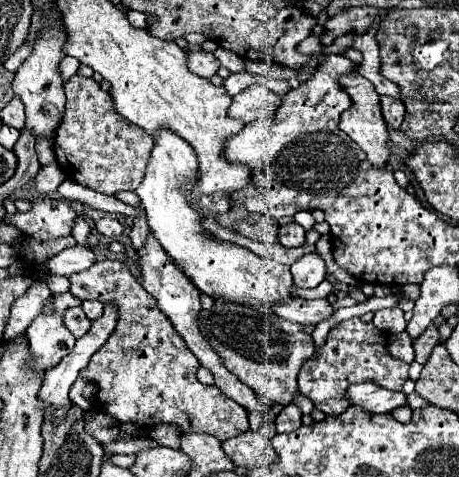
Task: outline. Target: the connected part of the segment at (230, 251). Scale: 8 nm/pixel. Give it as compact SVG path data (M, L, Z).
M166 129L154 135L154 149L136 195L142 199L146 209L150 231L162 243L164 251L184 269L190 281L210 297L226 297L250 307L260 307L260 303L292 297L292 275L286 265L264 259L234 243L206 237L206 231L200 225L200 215L190 209L180 191L182 183L196 177L194 167L198 167L196 151L182 137Z

